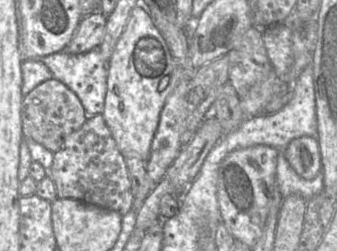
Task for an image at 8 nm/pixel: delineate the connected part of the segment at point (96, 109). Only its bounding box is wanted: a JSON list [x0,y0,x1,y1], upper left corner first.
[33,48,108,117]

